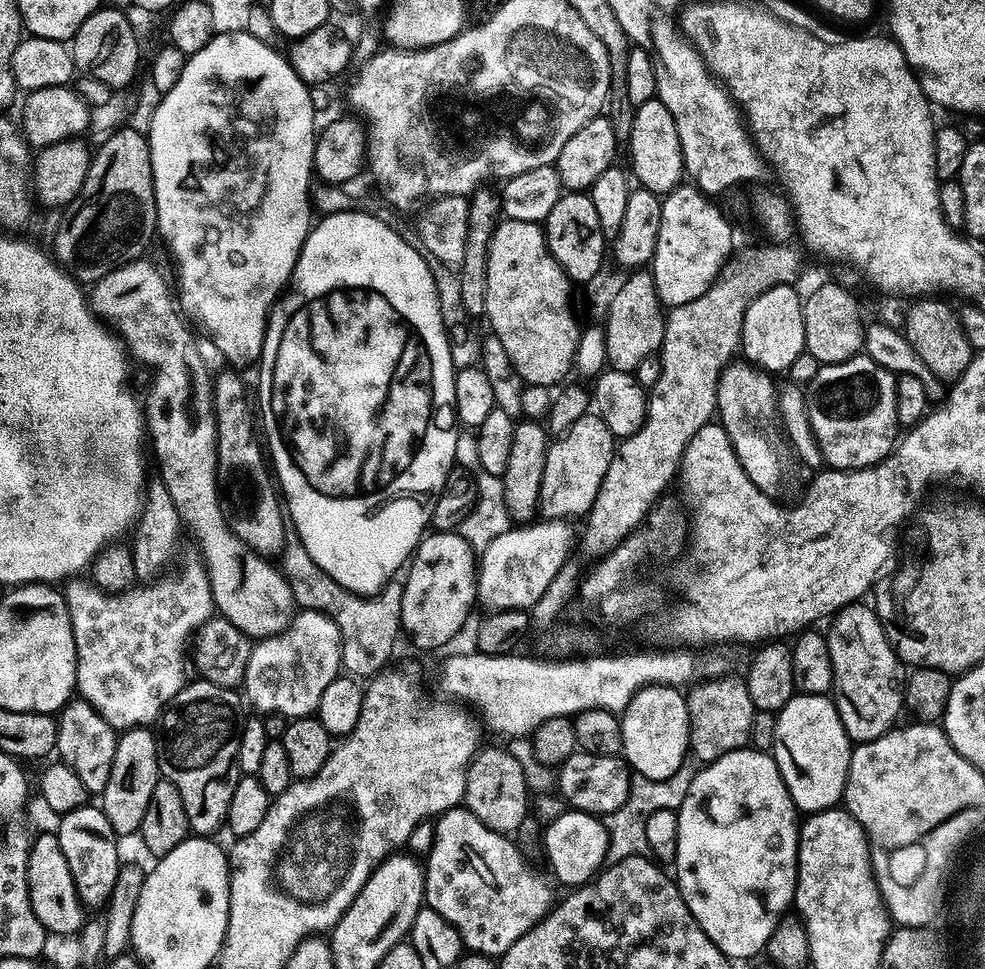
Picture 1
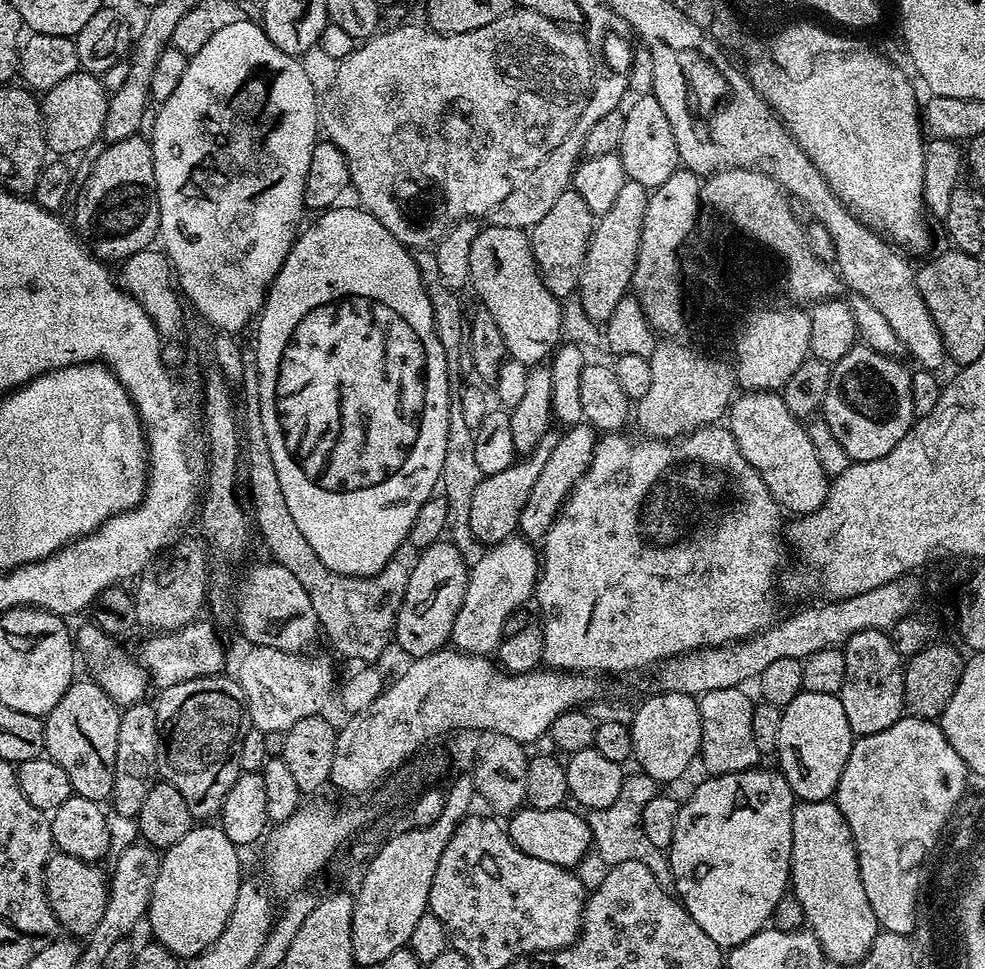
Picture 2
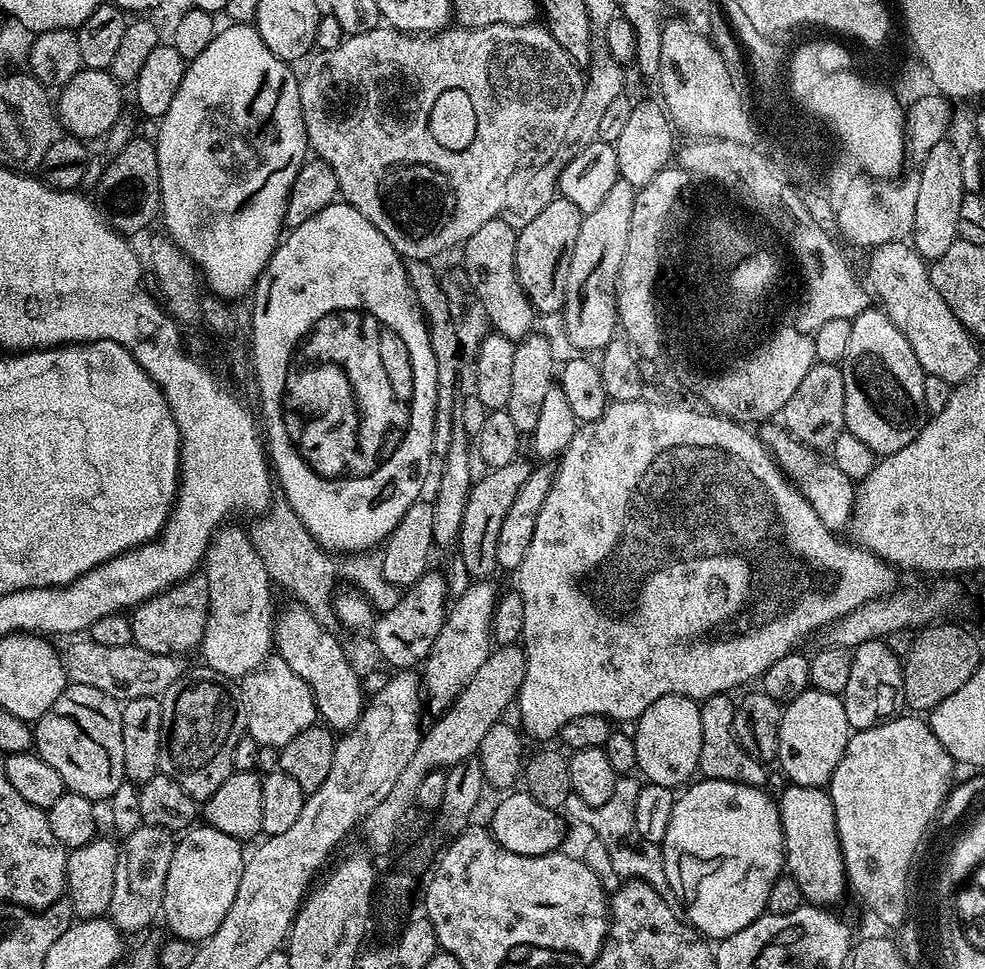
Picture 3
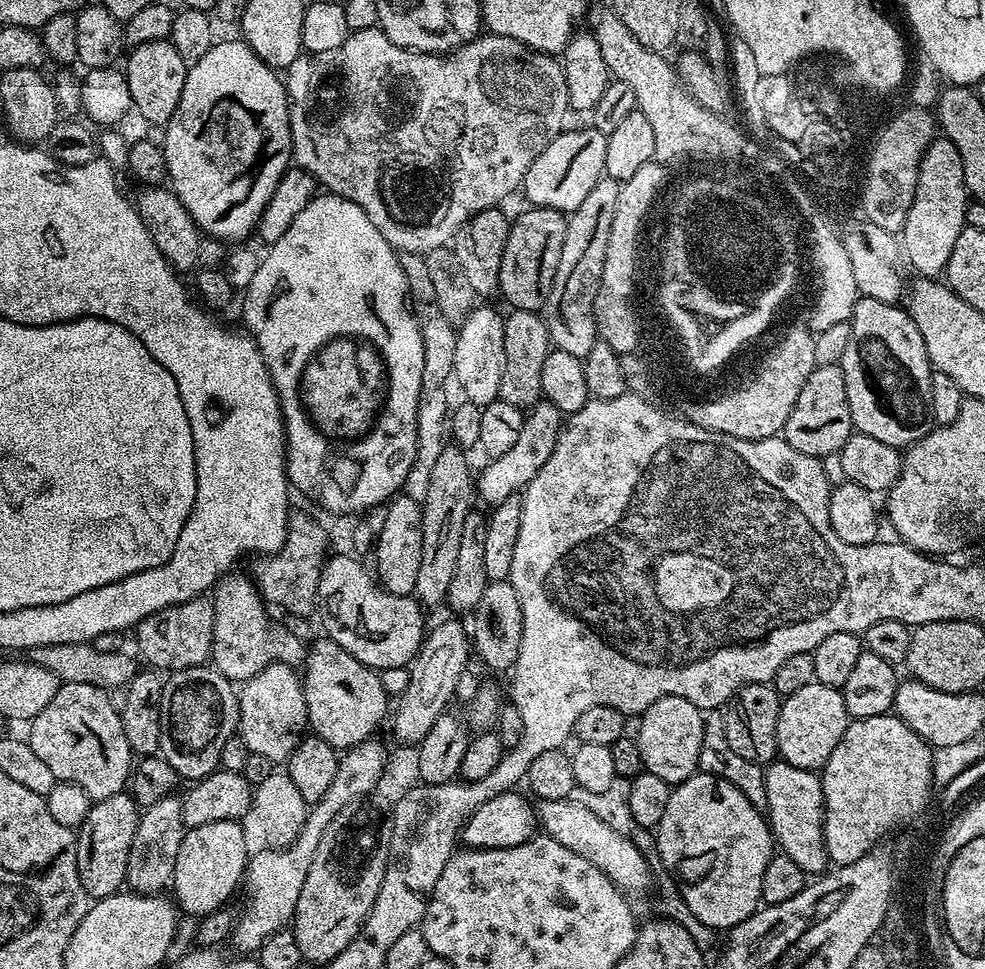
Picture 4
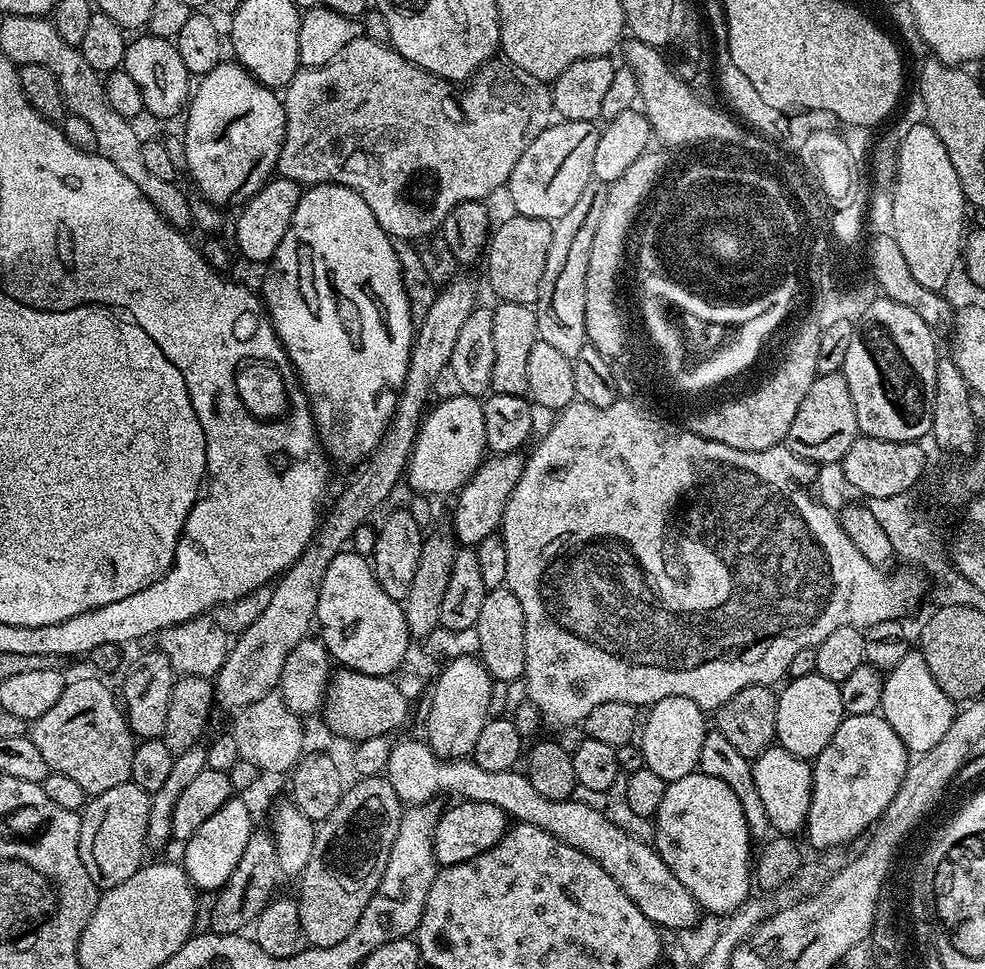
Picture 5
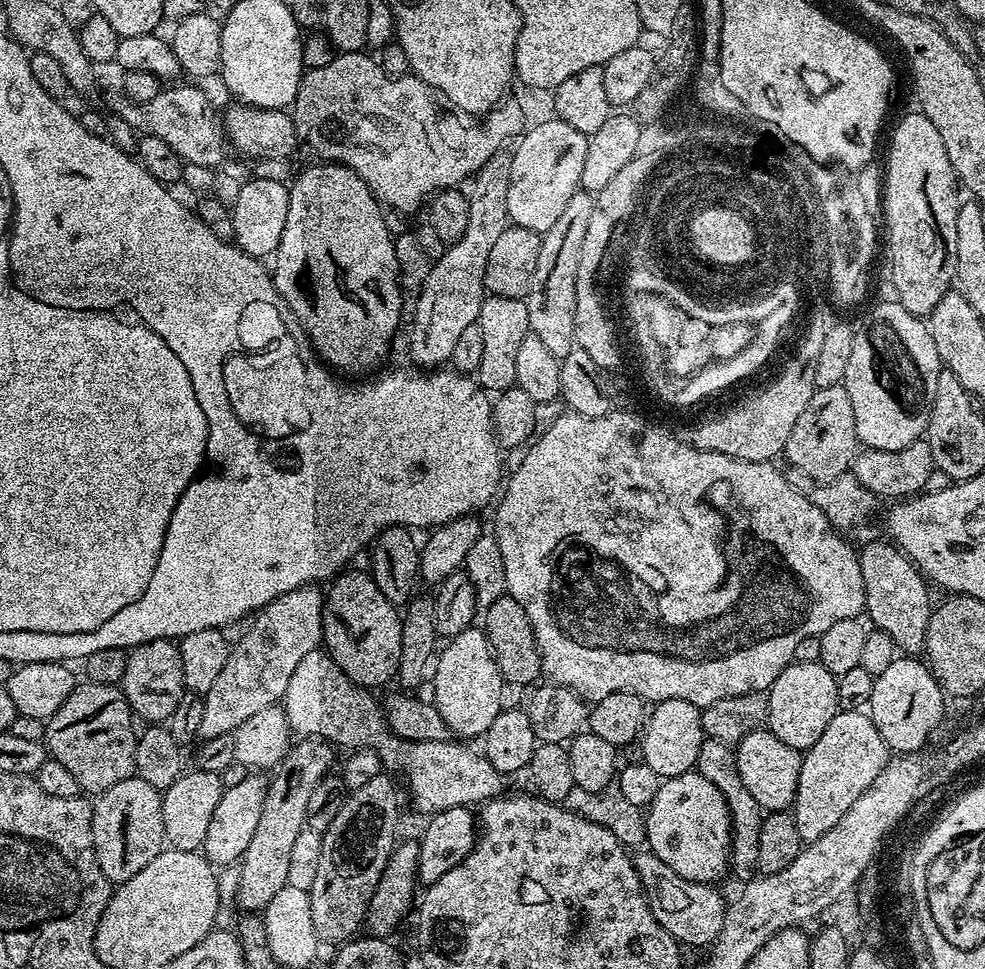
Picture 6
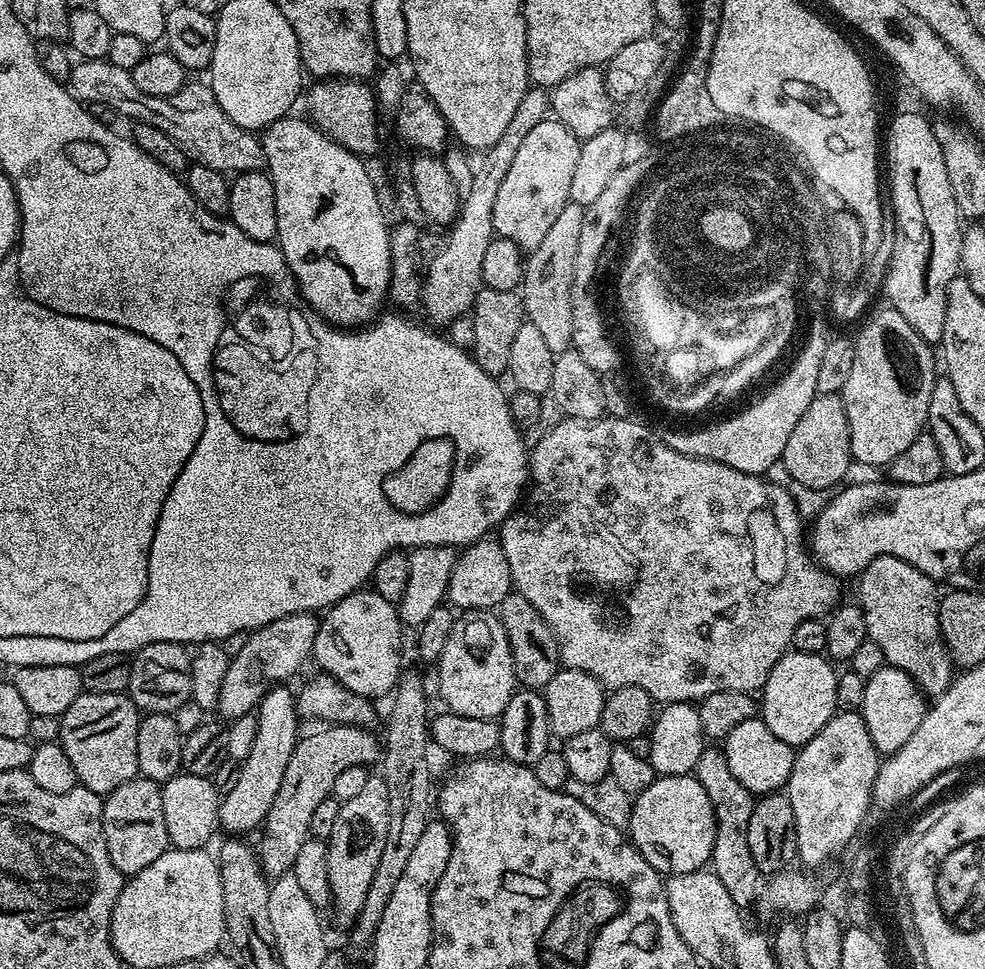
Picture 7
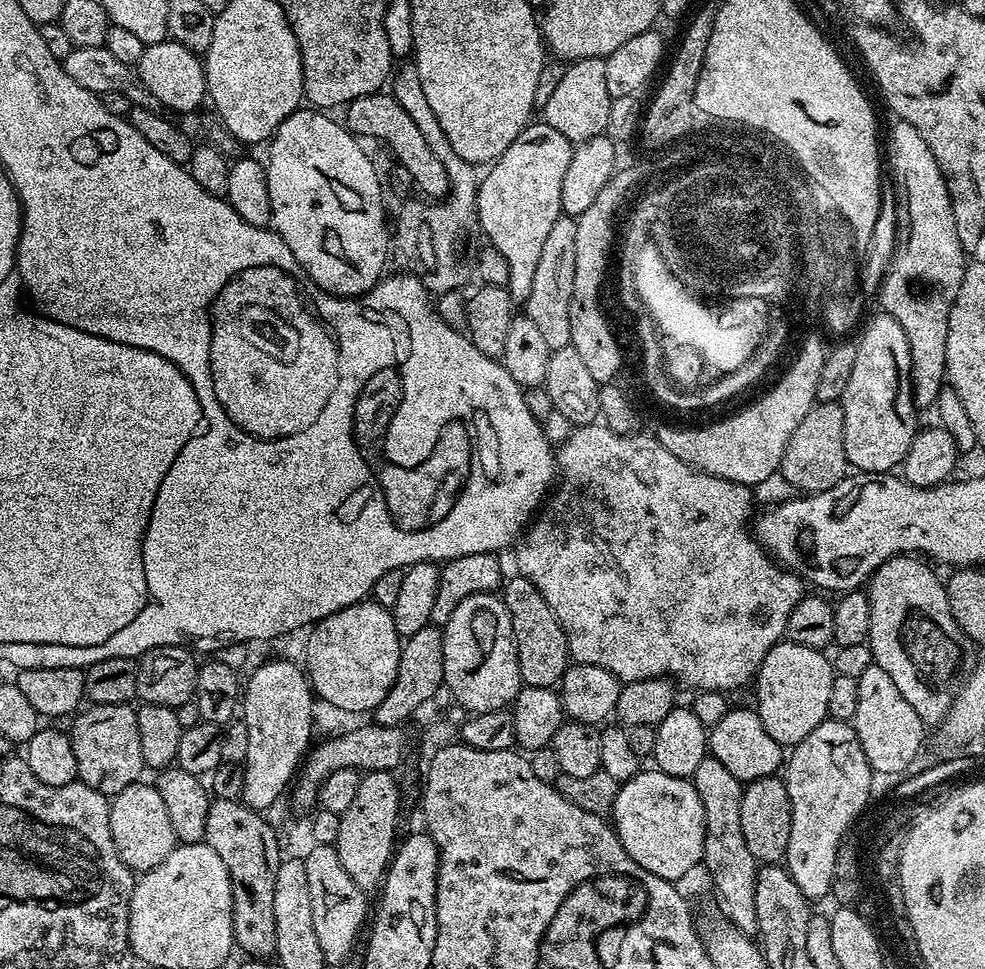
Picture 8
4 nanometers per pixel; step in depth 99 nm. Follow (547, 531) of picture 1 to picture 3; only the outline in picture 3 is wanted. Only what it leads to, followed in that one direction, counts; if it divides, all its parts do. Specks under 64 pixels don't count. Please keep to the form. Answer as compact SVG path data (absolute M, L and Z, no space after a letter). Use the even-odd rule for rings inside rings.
M491 579L469 583L469 588L457 600L455 597L454 603L448 609L448 615L444 618L442 630L423 662L422 692L427 697L427 711L429 708L432 714L439 714L452 704L456 695L466 686L466 682L474 678L478 666L482 666L482 662L486 662L492 652L492 615L496 613L498 599L498 591L496 592L492 583Z

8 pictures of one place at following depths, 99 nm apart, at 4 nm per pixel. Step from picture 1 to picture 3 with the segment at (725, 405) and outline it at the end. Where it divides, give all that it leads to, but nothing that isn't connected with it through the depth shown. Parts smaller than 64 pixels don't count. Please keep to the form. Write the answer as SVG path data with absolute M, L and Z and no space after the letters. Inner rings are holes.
M768 422L763 425L764 429L759 429L758 435L762 443L766 445L771 452L776 464L784 472L784 475L799 488L800 493L814 506L814 514L832 532L837 534L843 533L852 523L852 511L856 505L857 485L838 466L832 463L831 459L824 460L819 451L815 448L808 448L802 442L798 442L784 429L783 423Z

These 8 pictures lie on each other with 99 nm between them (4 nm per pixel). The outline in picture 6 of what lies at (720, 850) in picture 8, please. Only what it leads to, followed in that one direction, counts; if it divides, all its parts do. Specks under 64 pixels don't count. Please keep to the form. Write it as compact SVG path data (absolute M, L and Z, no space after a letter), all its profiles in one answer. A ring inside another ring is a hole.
M704 739L702 750L698 750L695 771L699 772L702 778L714 782L714 786L718 786L718 790L726 798L732 823L732 853L728 859L730 872L733 877L736 875L740 882L747 882L758 872L758 838L762 835L765 809L760 808L758 802L754 802L750 790L746 790L742 774L738 774L736 753L729 745Z

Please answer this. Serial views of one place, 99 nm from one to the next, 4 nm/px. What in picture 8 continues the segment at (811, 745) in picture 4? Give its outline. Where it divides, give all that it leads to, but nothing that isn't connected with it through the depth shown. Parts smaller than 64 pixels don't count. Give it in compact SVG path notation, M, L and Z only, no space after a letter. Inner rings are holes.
M787 638L780 641L762 658L762 666L756 671L754 685L756 684L756 704L754 710L762 718L762 726L766 726L766 734L774 738L782 746L795 746L810 734L824 720L828 719L828 702L830 699L830 686L834 669L832 661L818 648L798 646Z

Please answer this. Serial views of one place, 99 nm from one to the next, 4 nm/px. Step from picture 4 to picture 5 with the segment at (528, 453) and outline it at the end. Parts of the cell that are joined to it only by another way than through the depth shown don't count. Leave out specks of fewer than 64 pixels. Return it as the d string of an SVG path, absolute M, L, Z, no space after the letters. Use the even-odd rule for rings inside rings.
M520 452L492 454L485 459L475 474L471 476L455 497L456 509L452 512L451 531L457 541L464 546L475 546L482 538L493 535L504 519L506 502L524 469L525 457Z

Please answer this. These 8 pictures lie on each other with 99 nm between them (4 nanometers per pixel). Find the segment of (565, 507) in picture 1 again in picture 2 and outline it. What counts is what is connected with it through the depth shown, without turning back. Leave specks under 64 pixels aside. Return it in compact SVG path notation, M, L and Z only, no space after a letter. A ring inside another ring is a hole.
M587 422L573 424L561 435L554 454L550 454L550 462L546 462L542 474L538 474L538 482L534 482L534 490L530 490L530 498L526 498L526 506L522 506L518 532L523 539L529 542L543 541L545 534L554 526L556 515L564 507L569 492L594 458L597 439L596 429Z

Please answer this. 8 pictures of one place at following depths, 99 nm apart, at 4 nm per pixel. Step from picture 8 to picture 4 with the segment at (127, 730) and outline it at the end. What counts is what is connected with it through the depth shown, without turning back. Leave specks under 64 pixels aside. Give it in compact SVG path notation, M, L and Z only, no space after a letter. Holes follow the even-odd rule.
M61 683L42 710L27 725L29 746L46 762L57 782L82 786L93 802L105 800L129 787L134 753L126 742L122 718L107 691L85 684Z

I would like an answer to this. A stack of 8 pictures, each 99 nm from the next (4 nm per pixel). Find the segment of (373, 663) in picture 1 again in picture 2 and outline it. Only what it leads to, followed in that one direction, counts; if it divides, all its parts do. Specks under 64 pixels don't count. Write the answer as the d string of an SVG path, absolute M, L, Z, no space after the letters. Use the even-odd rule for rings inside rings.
M248 346L243 349L244 361L242 362L242 380L238 385L238 424L242 429L242 452L246 457L246 468L248 464L248 484L252 487L252 508L254 513L254 528L264 539L264 544L268 547L268 552L275 563L286 566L286 570L290 570L290 574L294 574L294 578L298 578L298 583L306 589L306 594L310 594L310 602L314 605L314 614L318 618L323 635L328 635L328 640L345 656L348 660L360 660L356 662L376 662L376 659L387 650L388 644L393 643L394 633L396 630L396 619L398 618L398 610L402 606L402 598L406 598L406 586L408 585L408 573L410 571L409 565L406 563L399 564L399 559L393 558L389 564L384 567L378 574L373 576L347 576L346 574L338 574L334 570L330 570L322 562L322 558L318 558L318 554L314 554L314 546L310 546L310 542L306 542L306 537L302 535L302 530L298 530L298 526L294 523L294 517L290 515L290 509L286 506L286 498L282 494L282 485L278 483L278 470L274 470L274 458L270 458L270 445L266 443L266 430L262 430L262 402L260 401L260 383L258 382L258 366L256 365L256 350L255 347Z

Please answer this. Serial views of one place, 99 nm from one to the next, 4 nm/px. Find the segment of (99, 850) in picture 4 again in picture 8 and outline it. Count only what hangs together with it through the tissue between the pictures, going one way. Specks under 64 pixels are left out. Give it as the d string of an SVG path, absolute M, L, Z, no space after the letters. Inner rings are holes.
M137 782L126 786L118 795L110 800L110 834L114 838L114 850L118 850L118 858L126 862L126 866L131 868L133 873L149 872L166 854L170 854L176 849L178 843L174 834L174 826L170 826L170 817L166 815L166 806L162 803L162 794L158 794L155 783Z

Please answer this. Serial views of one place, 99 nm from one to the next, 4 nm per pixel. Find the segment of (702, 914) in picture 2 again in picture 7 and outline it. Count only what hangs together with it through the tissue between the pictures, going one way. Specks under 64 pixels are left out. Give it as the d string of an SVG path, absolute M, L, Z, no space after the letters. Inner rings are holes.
M692 774L657 775L655 782L646 786L646 790L635 793L626 832L633 846L642 854L642 858L646 858L646 862L650 862L650 866L654 866L656 872L677 876L701 871L711 861L716 833L714 810L710 806L710 798L706 798L706 790L702 790L702 782L698 782Z

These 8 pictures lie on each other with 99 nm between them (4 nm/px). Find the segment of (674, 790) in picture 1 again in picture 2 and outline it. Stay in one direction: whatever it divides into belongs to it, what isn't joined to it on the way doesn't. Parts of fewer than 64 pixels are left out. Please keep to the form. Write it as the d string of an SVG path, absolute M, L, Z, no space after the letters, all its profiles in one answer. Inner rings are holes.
M643 774L635 775L625 775L622 790L618 793L618 798L610 802L610 806L593 808L587 813L594 852L597 852L608 866L631 860L642 862L642 866L649 868L650 874L654 874L660 884L668 886L673 883L673 878L665 849L653 846L650 838L646 838L646 830L642 830L642 810L646 810L650 798L658 795L658 781Z

